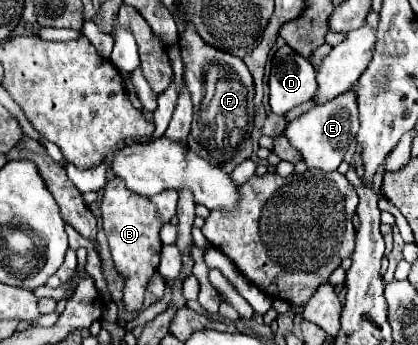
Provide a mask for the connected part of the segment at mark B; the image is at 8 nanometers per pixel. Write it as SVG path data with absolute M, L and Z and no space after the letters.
M116 177L106 183L102 191L102 203L100 203L100 215L104 223L104 233L110 245L110 253L116 265L116 271L124 279L124 297L122 305L130 313L138 313L142 309L144 293L146 293L146 283L156 271L160 263L160 251L162 243L158 237L158 231L162 223L152 215L152 203L148 197L132 193L124 179Z

